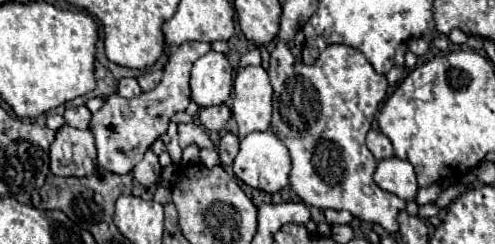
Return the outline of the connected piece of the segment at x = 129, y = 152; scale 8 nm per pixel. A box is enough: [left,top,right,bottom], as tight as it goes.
[89,42,211,174]

